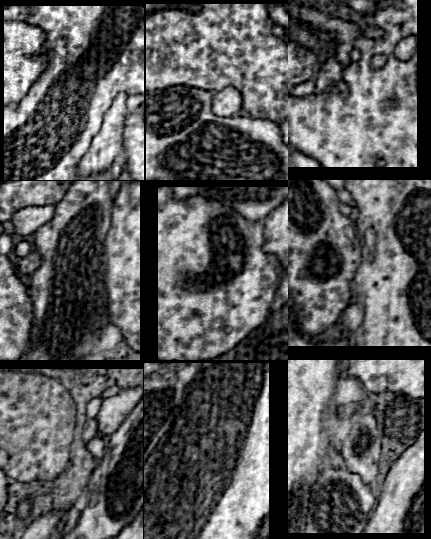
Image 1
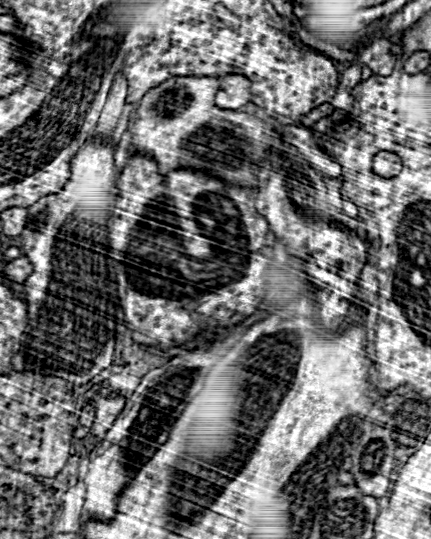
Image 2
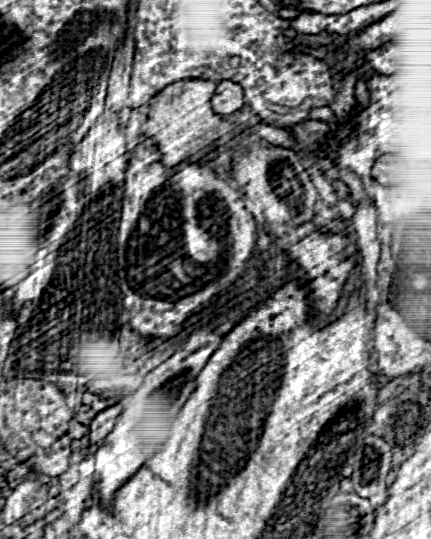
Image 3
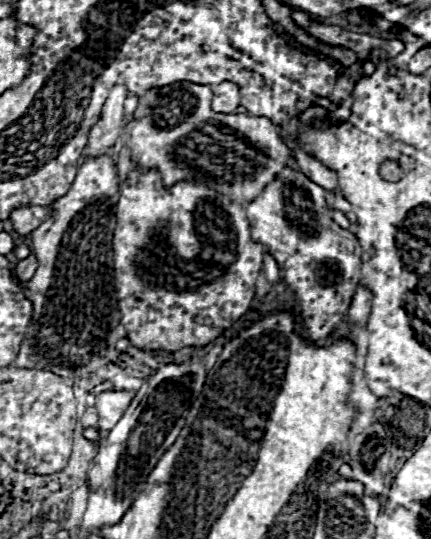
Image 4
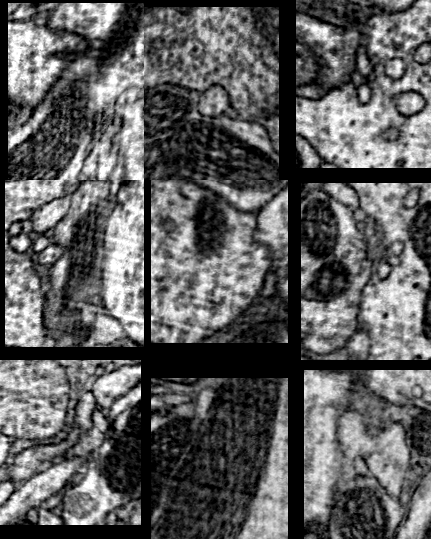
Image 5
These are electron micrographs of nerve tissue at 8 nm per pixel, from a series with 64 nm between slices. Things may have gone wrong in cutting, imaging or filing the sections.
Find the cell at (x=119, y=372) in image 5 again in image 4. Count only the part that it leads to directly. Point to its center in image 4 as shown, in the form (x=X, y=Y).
(x=111, y=406)

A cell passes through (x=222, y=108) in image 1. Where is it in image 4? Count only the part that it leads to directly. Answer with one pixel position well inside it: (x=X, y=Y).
(x=227, y=97)

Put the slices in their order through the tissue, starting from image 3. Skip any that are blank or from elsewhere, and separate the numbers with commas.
3, 2, 4, 1, 5

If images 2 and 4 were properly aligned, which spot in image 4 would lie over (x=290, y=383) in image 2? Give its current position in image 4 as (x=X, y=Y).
(x=281, y=384)

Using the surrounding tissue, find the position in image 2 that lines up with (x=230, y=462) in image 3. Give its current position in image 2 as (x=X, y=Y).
(x=223, y=461)

